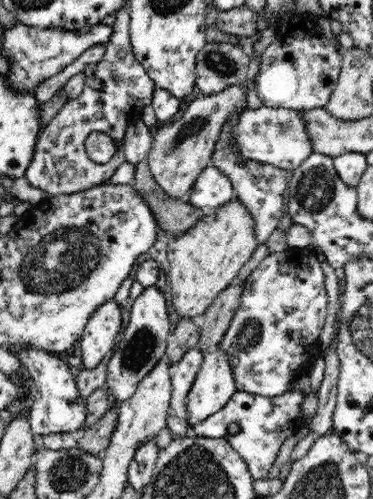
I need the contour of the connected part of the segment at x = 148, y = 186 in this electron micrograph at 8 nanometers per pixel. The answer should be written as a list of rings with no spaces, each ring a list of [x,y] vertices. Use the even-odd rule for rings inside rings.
[[[146,159],[134,167],[132,188],[147,204],[159,227],[165,232],[178,236],[205,215],[205,210],[196,209],[190,203],[179,203],[164,195],[156,185]]]

